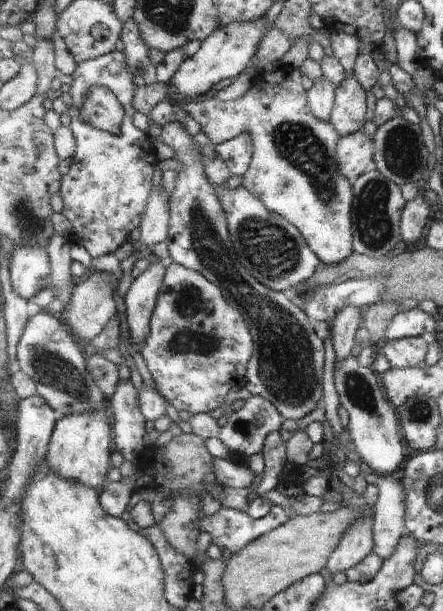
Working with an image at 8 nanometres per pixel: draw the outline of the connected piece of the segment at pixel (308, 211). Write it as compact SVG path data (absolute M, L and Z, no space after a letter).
M282 65L278 72L262 70L252 82L251 87L235 101L220 101L216 97L201 102L176 102L165 98L165 102L175 104L185 110L200 124L200 130L205 132L210 142L225 143L240 134L248 133L254 142L253 159L250 168L242 177L242 184L260 199L271 211L280 213L295 224L307 239L312 250L319 255L323 264L338 264L344 258L350 257L350 200L352 192L348 180L339 172L337 165L336 145L339 144L339 134L331 123L320 119L308 102L306 88L302 86L303 74L296 67Z

